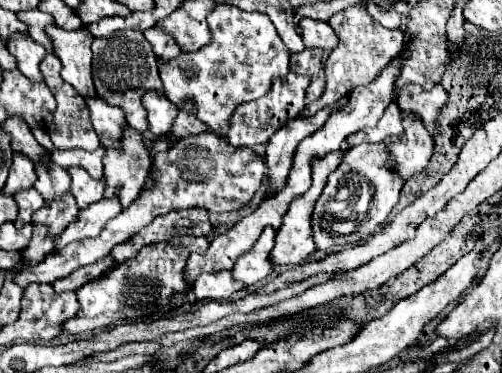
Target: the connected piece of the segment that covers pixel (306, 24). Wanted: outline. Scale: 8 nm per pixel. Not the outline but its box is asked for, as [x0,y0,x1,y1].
[299,18,337,50]

